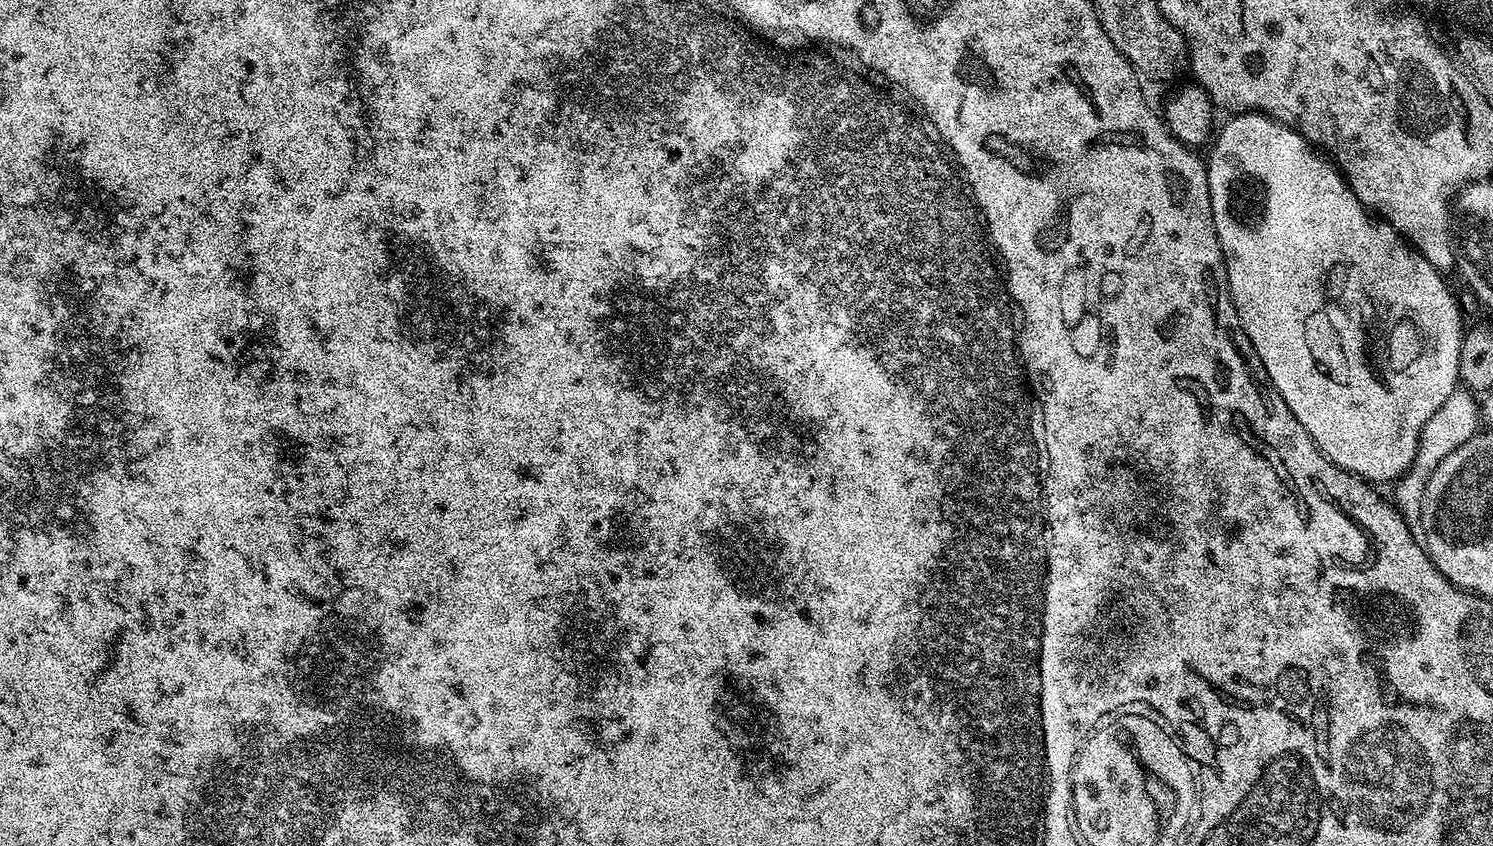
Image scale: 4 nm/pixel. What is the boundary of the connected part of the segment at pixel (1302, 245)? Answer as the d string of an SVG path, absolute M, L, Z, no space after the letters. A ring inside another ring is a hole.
M1242 112L1233 115L1231 119L1221 130L1212 153L1206 156L1206 167L1214 230L1224 251L1224 265L1228 267L1228 289L1242 330L1250 338L1270 382L1278 394L1282 394L1282 402L1290 406L1290 414L1302 422L1306 434L1310 434L1327 460L1376 486L1381 486L1387 480L1396 482L1415 462L1420 435L1426 422L1434 417L1434 412L1460 384L1460 355L1466 324L1460 321L1460 308L1444 281L1447 279L1437 268L1430 266L1430 262L1426 262L1426 258L1422 258L1422 254L1404 237L1369 212L1353 194L1352 187L1343 175L1319 151L1313 150L1299 132L1260 112Z

